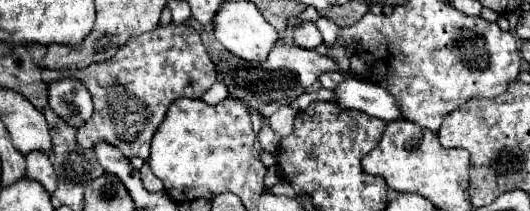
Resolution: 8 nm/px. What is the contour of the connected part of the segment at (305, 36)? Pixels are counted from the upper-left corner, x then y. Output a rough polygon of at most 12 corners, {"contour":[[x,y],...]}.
{"contour":[[301,22],[293,30],[297,46],[315,50],[323,44],[313,22]]}

